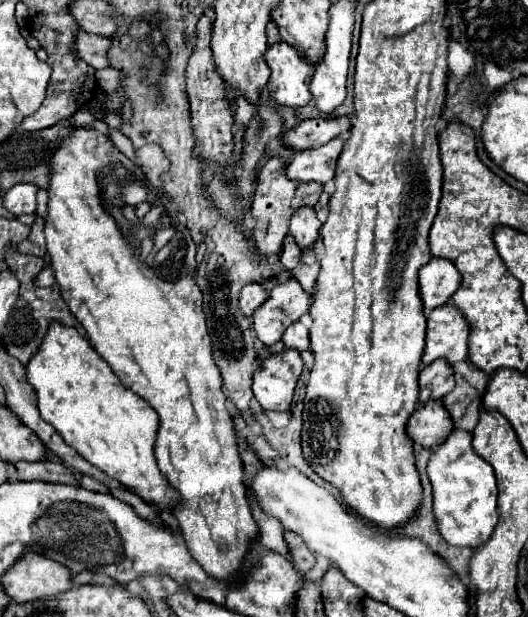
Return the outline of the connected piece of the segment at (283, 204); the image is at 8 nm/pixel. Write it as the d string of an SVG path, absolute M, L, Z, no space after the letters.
M270 156L268 162L264 164L264 168L258 174L258 184L256 184L256 192L254 192L254 204L252 204L252 216L256 220L254 226L254 242L258 248L260 256L280 256L282 254L282 246L284 246L284 238L288 234L288 220L292 218L294 210L292 210L292 198L294 192L298 188L296 180L290 180L286 176L286 164L282 156Z

